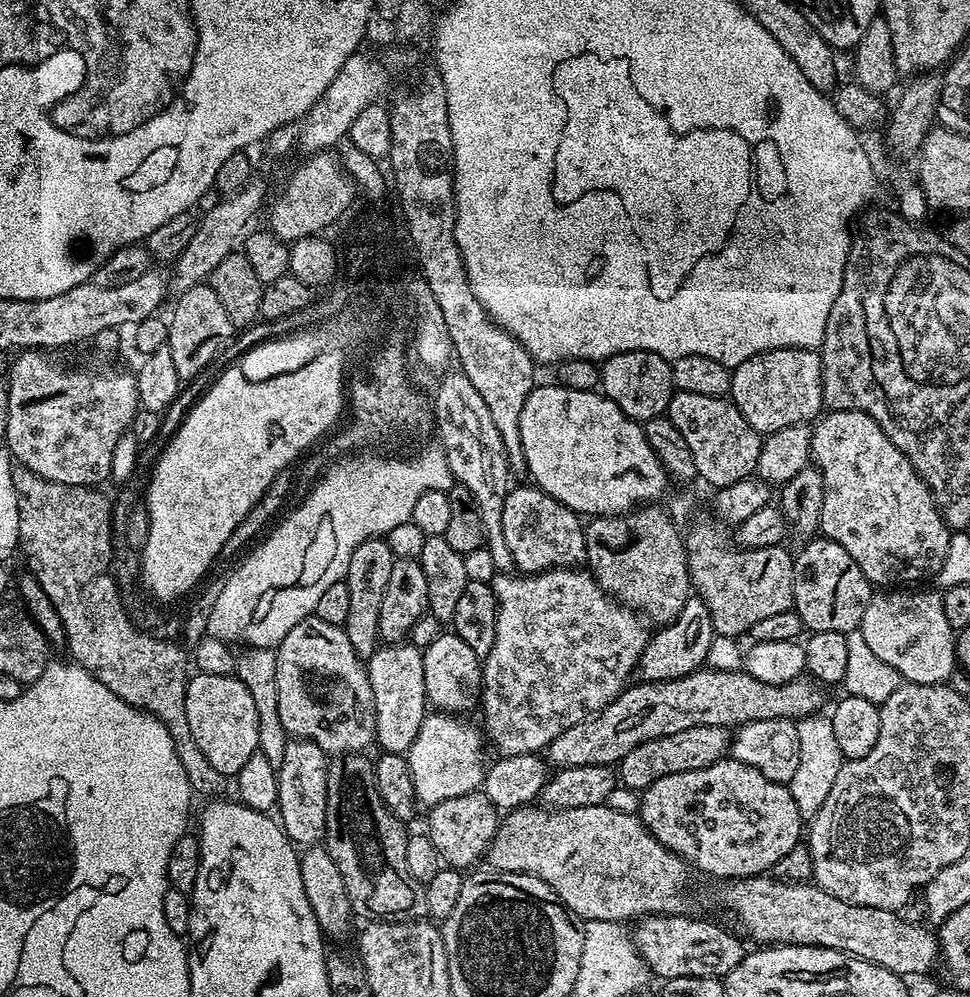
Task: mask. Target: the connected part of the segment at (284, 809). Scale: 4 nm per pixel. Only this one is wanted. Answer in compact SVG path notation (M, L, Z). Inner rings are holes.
M290 738L283 750L282 762L277 768L279 821L290 840L300 846L311 846L323 839L328 793L328 754L316 743Z

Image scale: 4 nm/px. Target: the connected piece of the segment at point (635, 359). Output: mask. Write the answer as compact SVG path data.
M619 352L599 365L603 395L619 406L631 420L643 422L665 415L672 400L672 365L658 354Z

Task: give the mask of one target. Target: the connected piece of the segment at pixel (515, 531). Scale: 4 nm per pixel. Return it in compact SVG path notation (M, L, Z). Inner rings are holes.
M509 487L502 507L502 535L515 567L521 573L551 568L580 568L586 561L585 525L577 513L542 489Z

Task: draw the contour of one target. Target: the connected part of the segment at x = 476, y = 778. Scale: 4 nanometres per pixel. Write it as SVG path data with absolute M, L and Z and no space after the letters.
M439 710L425 715L418 730L418 738L414 738L406 754L410 778L414 778L414 794L421 805L431 806L438 802L446 802L446 798L470 794L483 785L486 771L485 745L482 743L481 733L477 729L476 733L464 720L467 719Z

